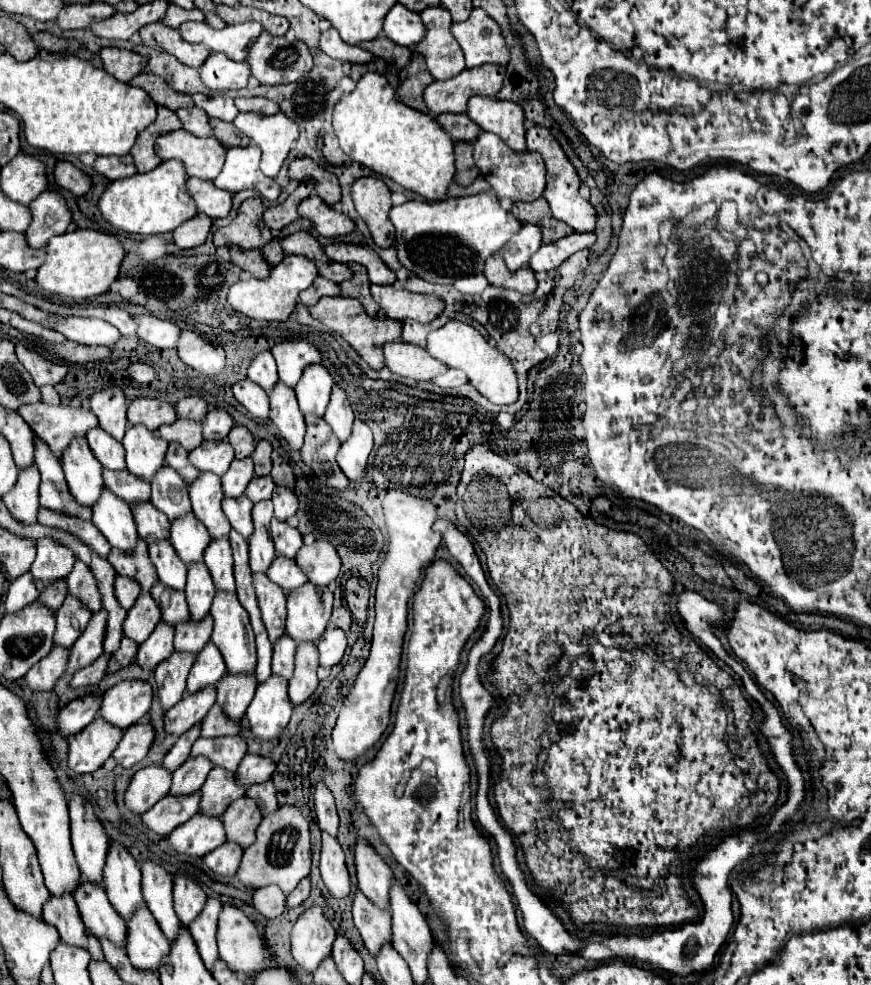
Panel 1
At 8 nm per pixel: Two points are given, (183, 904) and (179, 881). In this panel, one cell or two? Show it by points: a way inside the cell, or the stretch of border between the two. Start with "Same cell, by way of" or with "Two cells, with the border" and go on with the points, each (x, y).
Same cell, by way of (181, 893)

